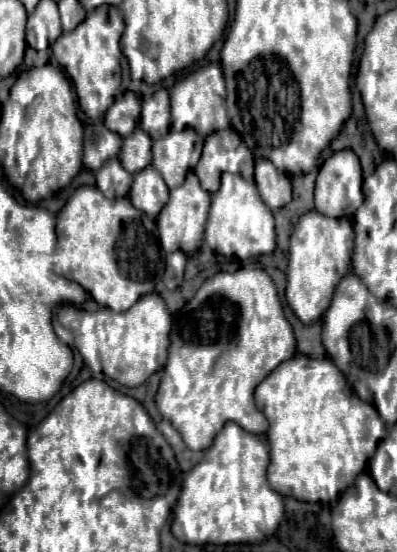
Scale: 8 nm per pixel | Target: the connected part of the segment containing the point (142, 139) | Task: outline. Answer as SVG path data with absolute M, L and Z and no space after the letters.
M135 128L133 134L123 138L119 160L121 160L123 168L131 174L149 166L151 164L151 138L147 134L143 134L143 130Z

